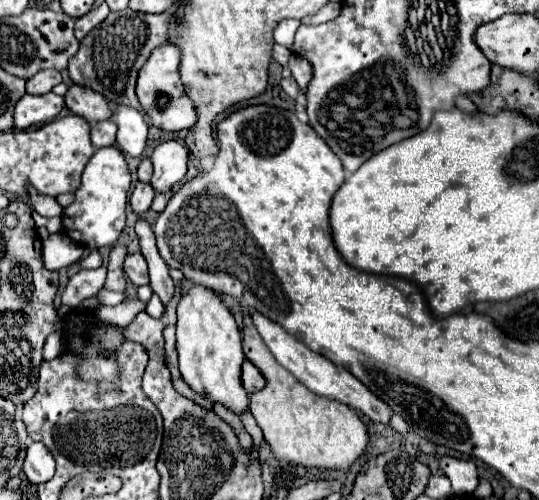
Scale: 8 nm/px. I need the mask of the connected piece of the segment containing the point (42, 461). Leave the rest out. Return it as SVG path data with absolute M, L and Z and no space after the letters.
M32 442L26 450L26 460L22 470L32 484L48 482L54 476L54 458L48 452L48 448L44 448L44 444Z

